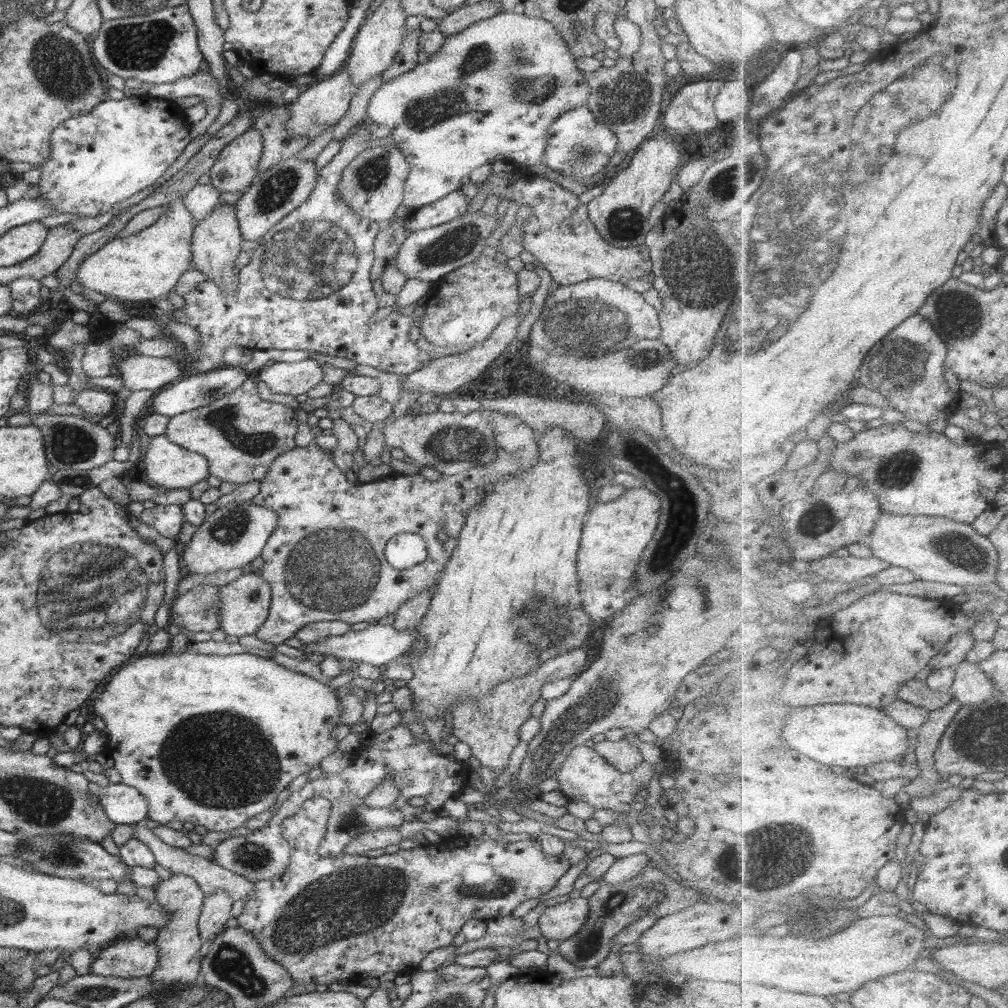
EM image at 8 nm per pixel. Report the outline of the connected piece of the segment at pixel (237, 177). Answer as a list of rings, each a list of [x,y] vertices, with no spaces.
[[[254,128],[232,140],[209,170],[211,184],[220,192],[237,193],[257,179],[262,158],[262,134]]]

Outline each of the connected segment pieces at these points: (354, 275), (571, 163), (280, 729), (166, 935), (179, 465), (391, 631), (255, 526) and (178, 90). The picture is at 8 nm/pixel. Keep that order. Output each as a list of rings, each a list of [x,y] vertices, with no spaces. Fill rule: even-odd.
[[[362,121],[352,135],[344,138],[342,147],[334,159],[326,165],[318,175],[314,190],[296,210],[286,215],[276,223],[257,244],[248,265],[237,273],[236,289],[232,293],[224,293],[214,281],[205,281],[183,296],[184,306],[173,309],[171,316],[167,315],[162,333],[171,333],[168,326],[170,320],[179,324],[188,324],[196,328],[200,334],[200,348],[186,351],[183,358],[178,358],[181,368],[190,373],[210,372],[224,366],[224,355],[229,346],[238,345],[247,350],[308,350],[330,356],[340,356],[354,360],[357,364],[374,366],[384,372],[394,372],[400,377],[420,370],[425,364],[440,357],[442,352],[422,351],[416,342],[410,341],[408,331],[416,324],[412,316],[392,312],[386,319],[370,323],[370,318],[378,310],[378,299],[373,292],[373,281],[370,278],[371,268],[375,261],[373,248],[376,235],[381,224],[361,216],[356,216],[353,210],[341,200],[337,193],[342,171],[354,160],[360,152],[368,147],[372,140],[370,124]]]
[[[587,105],[568,110],[555,118],[546,137],[548,146],[542,164],[575,181],[594,176],[605,168],[610,170],[610,159],[618,153],[618,137],[613,130],[597,121]]]
[[[191,649],[182,654],[146,653],[145,656],[134,657],[112,672],[92,696],[88,705],[88,715],[99,716],[106,723],[106,727],[102,730],[107,738],[105,750],[114,760],[113,768],[116,768],[121,775],[121,783],[134,787],[146,797],[147,819],[162,825],[172,820],[192,822],[194,825],[206,827],[208,831],[230,832],[242,826],[245,820],[268,810],[275,804],[278,794],[287,788],[294,778],[318,768],[326,756],[336,752],[338,740],[333,737],[333,730],[340,725],[340,715],[343,711],[339,701],[341,690],[340,688],[334,690],[327,683],[320,682],[307,674],[284,668],[274,659],[248,652],[230,656],[196,654]]]
[[[176,873],[162,880],[154,890],[155,902],[169,914],[169,921],[158,931],[155,940],[158,963],[154,973],[149,975],[150,979],[154,983],[162,983],[168,989],[194,985],[201,979],[200,948],[202,948],[203,940],[199,935],[198,921],[205,894],[194,879],[185,874]]]
[[[165,434],[151,437],[143,471],[146,479],[166,490],[190,489],[211,475],[206,458],[170,442]]]
[[[372,622],[366,630],[359,632],[350,631],[347,634],[326,638],[319,643],[304,643],[301,646],[302,652],[306,655],[308,652],[322,654],[322,656],[333,656],[333,658],[341,658],[341,660],[353,660],[354,662],[368,662],[372,666],[382,666],[392,662],[401,654],[408,652],[415,642],[418,634],[418,628],[411,628],[408,631],[396,631],[394,624],[391,626],[380,626],[377,622]]]
[[[251,501],[240,505],[230,503],[220,509],[210,509],[205,522],[198,527],[187,545],[181,547],[183,569],[194,574],[215,574],[242,568],[262,555],[268,538],[278,526],[276,511]]]
[[[198,72],[196,75],[180,78],[176,82],[150,86],[148,95],[177,102],[192,96],[202,98],[206,107],[206,116],[191,126],[191,140],[207,132],[210,125],[218,119],[223,105],[223,94],[220,93],[220,86],[218,86],[218,82],[214,82],[214,76],[208,72]]]

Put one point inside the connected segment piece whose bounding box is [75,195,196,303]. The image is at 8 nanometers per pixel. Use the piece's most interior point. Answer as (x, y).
(141, 266)

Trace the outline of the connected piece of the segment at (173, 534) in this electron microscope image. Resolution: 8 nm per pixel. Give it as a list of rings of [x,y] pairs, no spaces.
[[[182,505],[158,506],[144,510],[140,514],[142,523],[156,530],[156,534],[176,541],[182,526],[184,526],[184,515]]]

